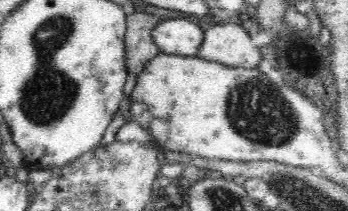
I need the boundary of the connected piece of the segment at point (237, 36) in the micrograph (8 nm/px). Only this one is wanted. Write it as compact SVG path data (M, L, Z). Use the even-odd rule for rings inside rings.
M221 23L204 31L204 38L196 56L227 66L257 68L262 60L260 48L253 44L252 33L243 25Z

